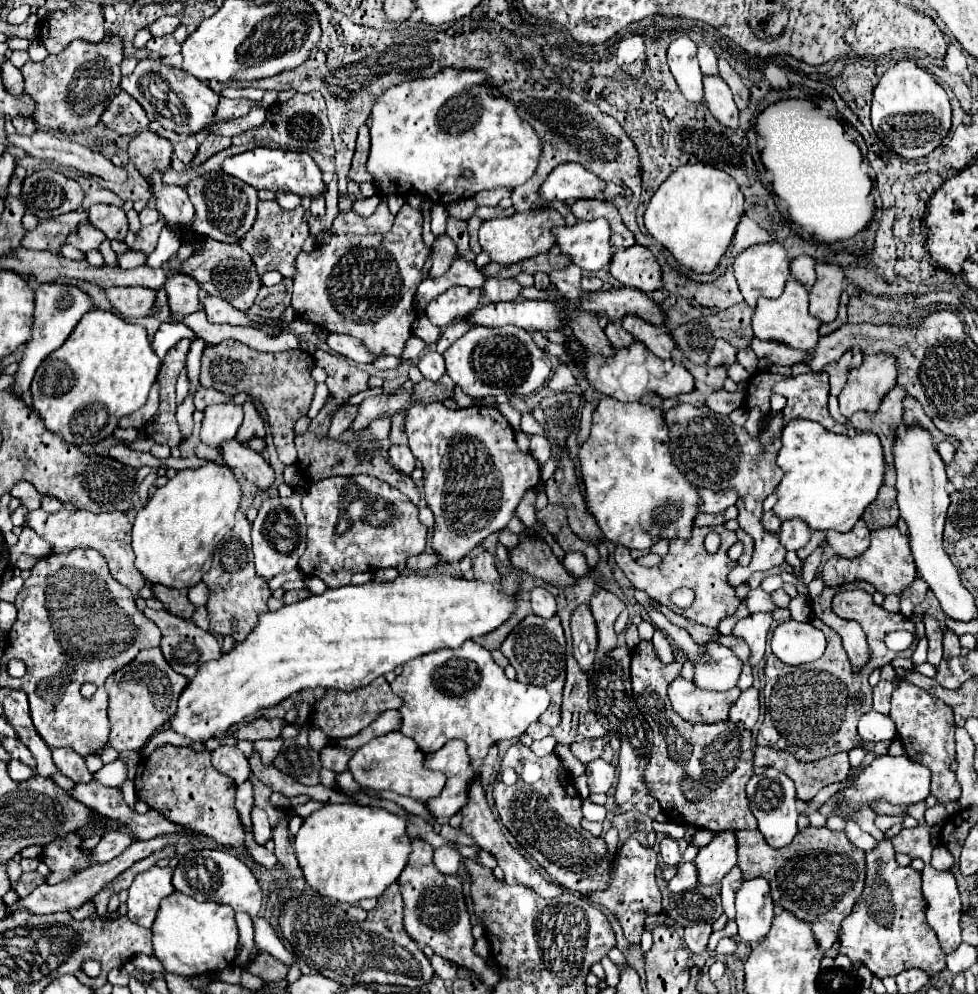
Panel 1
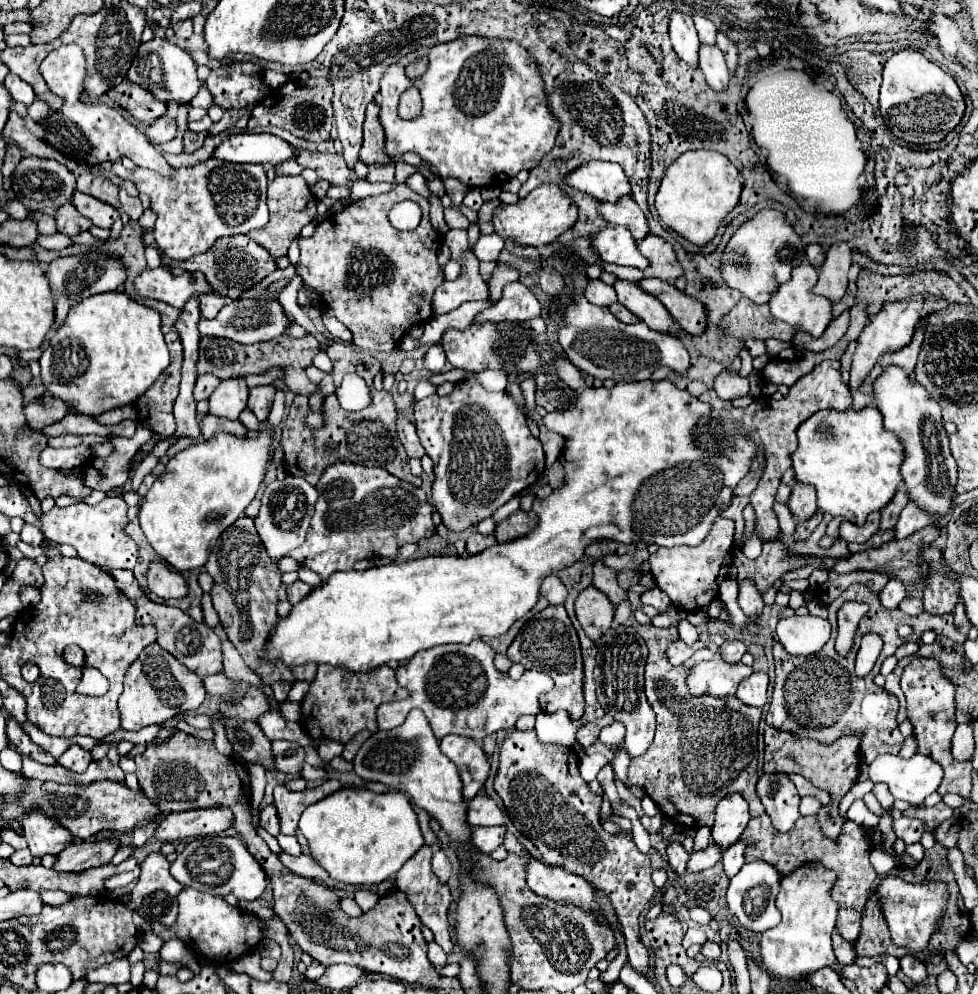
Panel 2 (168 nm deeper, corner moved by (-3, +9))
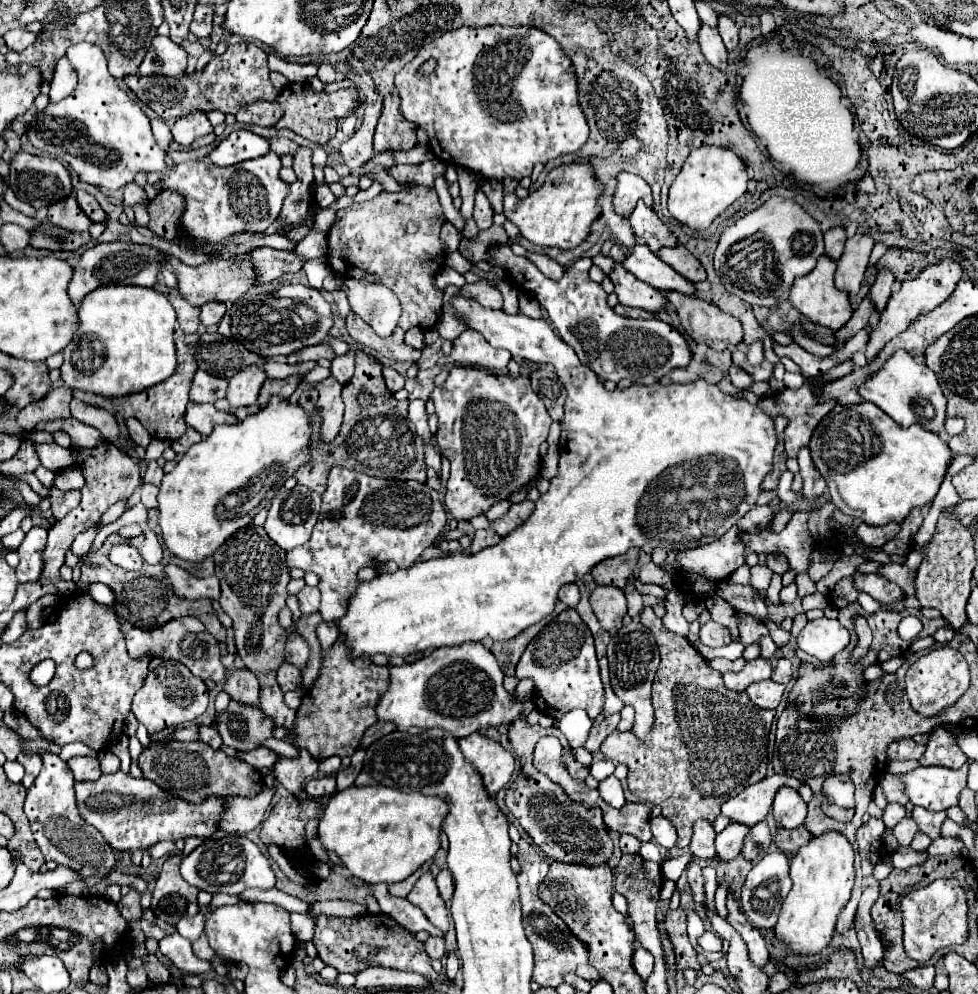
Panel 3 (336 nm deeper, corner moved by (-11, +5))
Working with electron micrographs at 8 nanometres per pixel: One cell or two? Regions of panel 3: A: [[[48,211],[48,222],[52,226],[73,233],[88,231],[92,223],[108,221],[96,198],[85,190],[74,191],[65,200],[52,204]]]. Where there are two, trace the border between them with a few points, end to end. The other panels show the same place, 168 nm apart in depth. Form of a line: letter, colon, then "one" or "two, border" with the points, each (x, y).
A: two, border (74, 192), (78, 206), (91, 223)

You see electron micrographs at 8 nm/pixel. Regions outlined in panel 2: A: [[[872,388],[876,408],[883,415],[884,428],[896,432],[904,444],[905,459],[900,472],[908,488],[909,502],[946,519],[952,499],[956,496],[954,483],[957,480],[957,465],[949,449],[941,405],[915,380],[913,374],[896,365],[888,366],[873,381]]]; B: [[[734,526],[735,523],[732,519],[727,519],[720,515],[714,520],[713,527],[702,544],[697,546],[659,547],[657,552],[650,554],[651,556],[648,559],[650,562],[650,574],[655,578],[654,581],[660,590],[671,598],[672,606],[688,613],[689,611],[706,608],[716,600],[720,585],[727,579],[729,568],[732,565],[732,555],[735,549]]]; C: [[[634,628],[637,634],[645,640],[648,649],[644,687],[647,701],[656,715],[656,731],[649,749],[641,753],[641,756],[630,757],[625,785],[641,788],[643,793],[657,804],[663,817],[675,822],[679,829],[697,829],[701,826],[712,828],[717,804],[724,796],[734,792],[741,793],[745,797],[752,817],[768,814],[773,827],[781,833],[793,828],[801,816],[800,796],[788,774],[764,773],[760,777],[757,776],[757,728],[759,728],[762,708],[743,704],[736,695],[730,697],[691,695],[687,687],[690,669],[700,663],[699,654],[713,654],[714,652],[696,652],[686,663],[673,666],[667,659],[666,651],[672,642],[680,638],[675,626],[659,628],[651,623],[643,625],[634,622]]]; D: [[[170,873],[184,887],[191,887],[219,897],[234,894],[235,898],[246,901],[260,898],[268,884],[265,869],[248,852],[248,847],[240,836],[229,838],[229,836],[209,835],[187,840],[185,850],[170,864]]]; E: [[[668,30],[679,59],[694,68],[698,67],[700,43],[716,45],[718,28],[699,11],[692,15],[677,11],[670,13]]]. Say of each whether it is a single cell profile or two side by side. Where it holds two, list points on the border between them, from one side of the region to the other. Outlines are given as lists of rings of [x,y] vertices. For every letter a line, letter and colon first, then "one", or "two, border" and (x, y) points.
A: one
B: one
C: two, border (759, 777), (756, 781), (755, 790), (764, 812)
D: one
E: two, border (692, 15), (691, 17), (700, 42)

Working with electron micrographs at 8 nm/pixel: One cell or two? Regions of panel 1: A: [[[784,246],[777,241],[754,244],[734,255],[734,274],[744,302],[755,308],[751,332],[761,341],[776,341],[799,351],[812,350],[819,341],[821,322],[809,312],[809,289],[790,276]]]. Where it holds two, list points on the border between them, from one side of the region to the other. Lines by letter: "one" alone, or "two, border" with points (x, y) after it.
A: two, border (790, 276), (785, 281), (782, 292), (776, 298), (760, 297), (756, 301), (755, 307)

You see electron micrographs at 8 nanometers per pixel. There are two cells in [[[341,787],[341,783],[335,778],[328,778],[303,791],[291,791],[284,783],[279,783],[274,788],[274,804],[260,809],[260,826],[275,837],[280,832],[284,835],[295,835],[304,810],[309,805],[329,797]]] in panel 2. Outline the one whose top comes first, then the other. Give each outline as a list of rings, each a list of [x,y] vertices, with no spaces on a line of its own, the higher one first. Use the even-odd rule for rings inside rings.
[[[331,778],[317,783],[303,791],[291,791],[284,783],[279,783],[274,790],[274,806],[280,818],[280,832],[284,835],[295,835],[301,814],[309,805],[324,800],[342,787],[339,780]]]
[[[269,804],[265,808],[260,809],[260,826],[267,830],[272,836],[277,836],[280,833],[280,818],[277,808],[274,804]]]

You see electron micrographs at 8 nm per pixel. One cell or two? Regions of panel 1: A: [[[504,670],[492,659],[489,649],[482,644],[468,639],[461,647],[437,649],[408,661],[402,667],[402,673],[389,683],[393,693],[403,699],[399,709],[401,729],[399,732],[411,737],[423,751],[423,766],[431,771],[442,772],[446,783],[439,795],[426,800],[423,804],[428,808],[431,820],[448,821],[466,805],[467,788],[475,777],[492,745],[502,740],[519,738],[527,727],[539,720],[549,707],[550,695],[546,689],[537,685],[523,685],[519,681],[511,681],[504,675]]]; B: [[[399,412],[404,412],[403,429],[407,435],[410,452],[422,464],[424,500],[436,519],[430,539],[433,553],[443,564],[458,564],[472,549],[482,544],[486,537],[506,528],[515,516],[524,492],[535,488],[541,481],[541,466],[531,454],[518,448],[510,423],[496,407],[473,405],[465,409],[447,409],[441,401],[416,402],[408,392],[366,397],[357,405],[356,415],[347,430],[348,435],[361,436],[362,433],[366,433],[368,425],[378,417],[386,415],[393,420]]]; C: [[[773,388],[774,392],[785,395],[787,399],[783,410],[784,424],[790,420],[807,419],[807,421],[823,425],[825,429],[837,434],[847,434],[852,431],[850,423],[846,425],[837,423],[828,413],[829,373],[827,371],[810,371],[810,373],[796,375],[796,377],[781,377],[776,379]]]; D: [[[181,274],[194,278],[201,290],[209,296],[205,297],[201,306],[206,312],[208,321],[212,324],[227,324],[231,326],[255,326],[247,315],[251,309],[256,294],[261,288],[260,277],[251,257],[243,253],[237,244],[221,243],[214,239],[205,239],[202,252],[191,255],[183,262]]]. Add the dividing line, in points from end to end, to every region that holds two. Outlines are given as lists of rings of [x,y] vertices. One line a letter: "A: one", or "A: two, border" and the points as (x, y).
A: two, border (425, 754), (436, 750), (453, 738), (460, 739), (466, 745), (466, 755), (475, 771)
B: one
C: one
D: two, border (209, 296), (219, 296), (236, 308), (246, 312)

